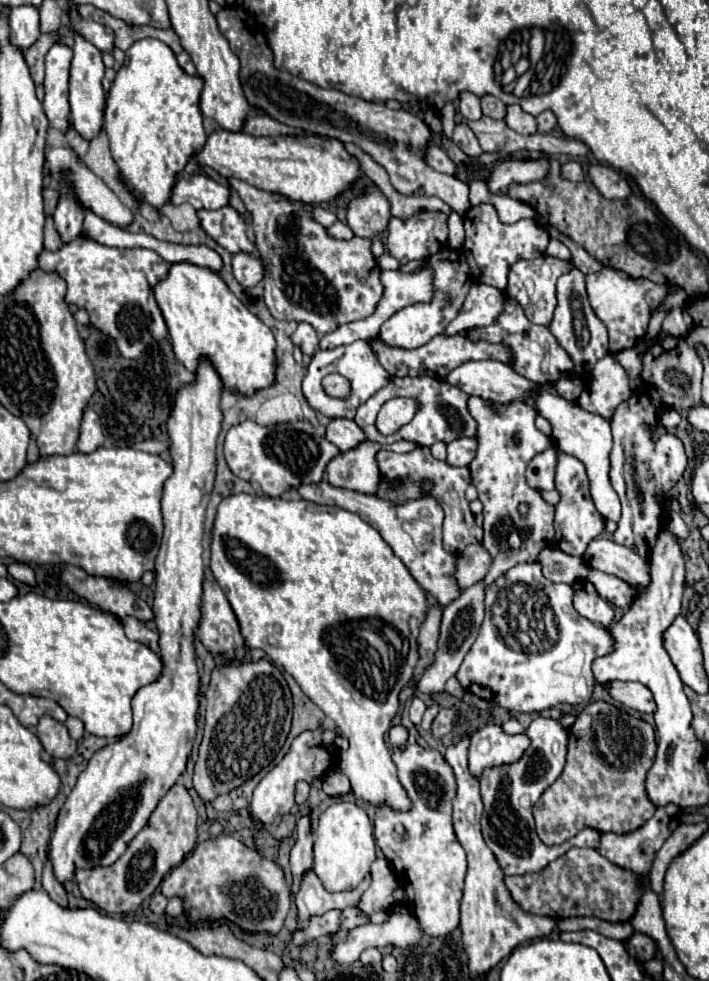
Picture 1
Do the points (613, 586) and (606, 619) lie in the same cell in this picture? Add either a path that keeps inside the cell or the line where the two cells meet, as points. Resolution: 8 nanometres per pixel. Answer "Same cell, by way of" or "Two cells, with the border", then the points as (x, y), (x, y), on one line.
Two cells, with the border (586, 580), (595, 585), (599, 595), (603, 599), (607, 599), (609, 603), (612, 603), (614, 608)

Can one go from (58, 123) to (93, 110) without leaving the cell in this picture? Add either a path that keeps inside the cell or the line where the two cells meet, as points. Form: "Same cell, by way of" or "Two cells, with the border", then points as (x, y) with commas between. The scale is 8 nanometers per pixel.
Two cells, with the border (70, 120), (68, 84), (70, 79), (69, 74), (71, 68), (71, 61), (73, 58), (73, 52), (71, 47)

